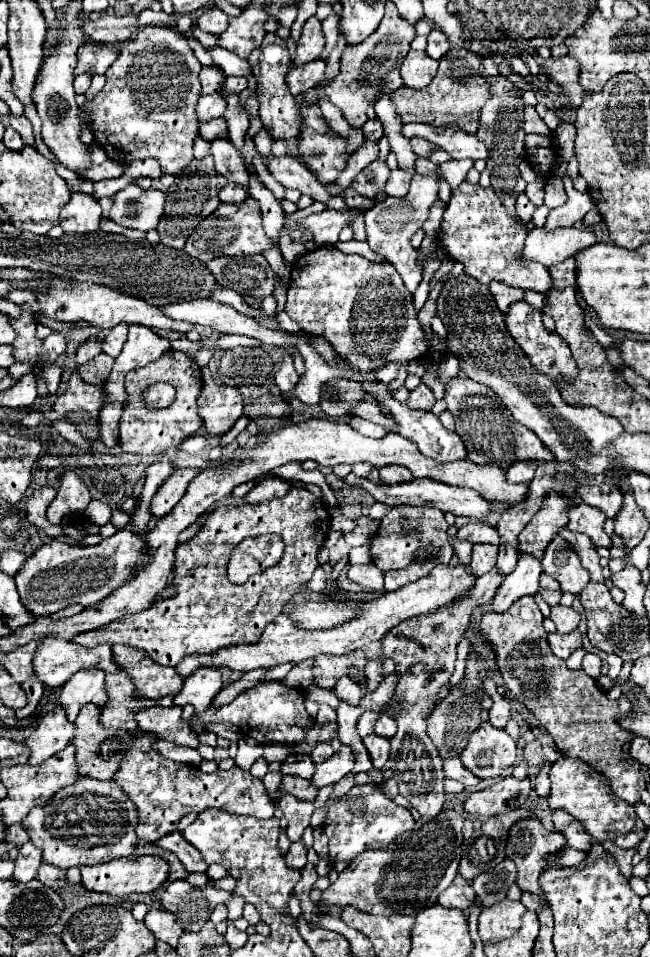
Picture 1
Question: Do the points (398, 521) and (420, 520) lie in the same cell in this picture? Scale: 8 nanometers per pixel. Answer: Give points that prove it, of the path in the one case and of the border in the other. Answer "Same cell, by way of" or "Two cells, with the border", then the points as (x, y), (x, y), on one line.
Same cell, by way of (409, 523)

